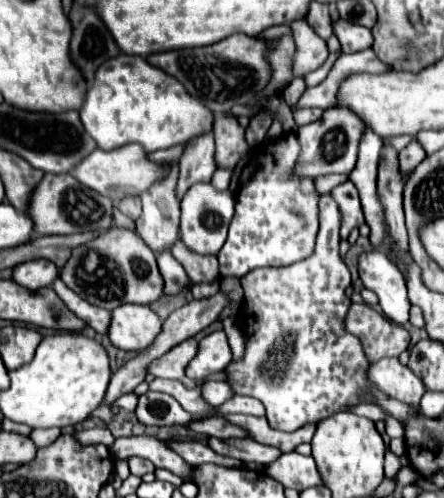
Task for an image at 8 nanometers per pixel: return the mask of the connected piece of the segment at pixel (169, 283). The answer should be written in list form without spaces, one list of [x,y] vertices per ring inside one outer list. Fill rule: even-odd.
[[[169,251],[159,253],[157,263],[159,263],[159,271],[165,279],[165,295],[177,295],[177,291],[185,283],[189,283],[189,277],[187,277],[185,269],[181,267],[181,263]]]

